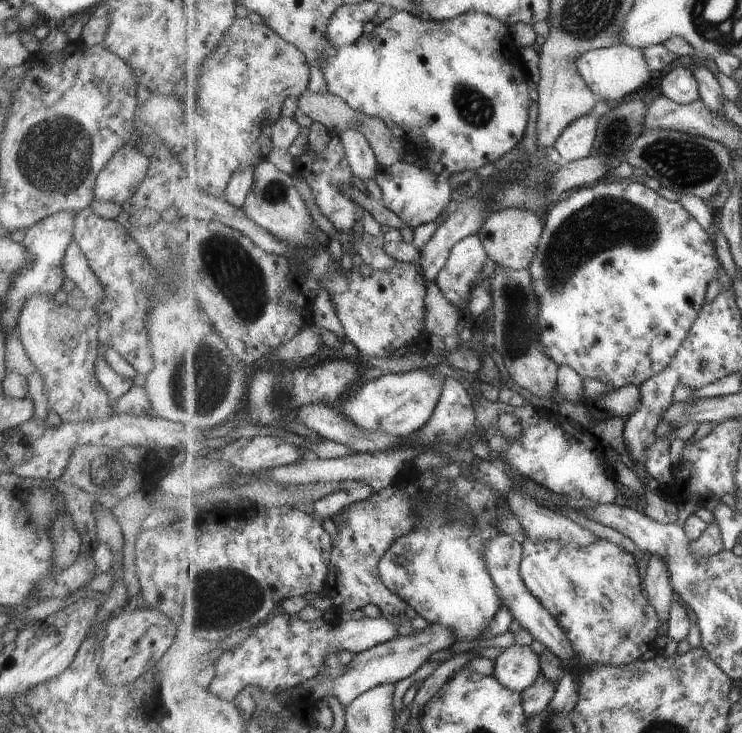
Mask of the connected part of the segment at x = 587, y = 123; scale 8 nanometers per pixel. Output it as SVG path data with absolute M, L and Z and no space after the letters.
M589 113L564 130L554 146L563 160L573 162L591 154L596 144L597 120L597 115Z

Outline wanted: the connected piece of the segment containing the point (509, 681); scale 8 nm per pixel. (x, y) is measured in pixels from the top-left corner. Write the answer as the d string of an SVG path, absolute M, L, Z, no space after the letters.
M513 644L504 649L494 660L494 675L503 686L522 693L542 676L540 655L529 645Z

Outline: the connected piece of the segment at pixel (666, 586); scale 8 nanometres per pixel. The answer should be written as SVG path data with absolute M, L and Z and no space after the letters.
M651 554L646 572L644 584L649 600L658 610L661 623L667 622L668 624L670 608L674 601L673 594L676 592L668 564L659 555Z

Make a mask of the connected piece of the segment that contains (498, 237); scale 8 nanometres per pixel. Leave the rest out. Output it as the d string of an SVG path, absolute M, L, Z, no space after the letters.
M511 207L491 212L478 235L484 242L488 255L497 266L504 265L515 270L530 268L544 233L543 222L537 215L523 207Z

